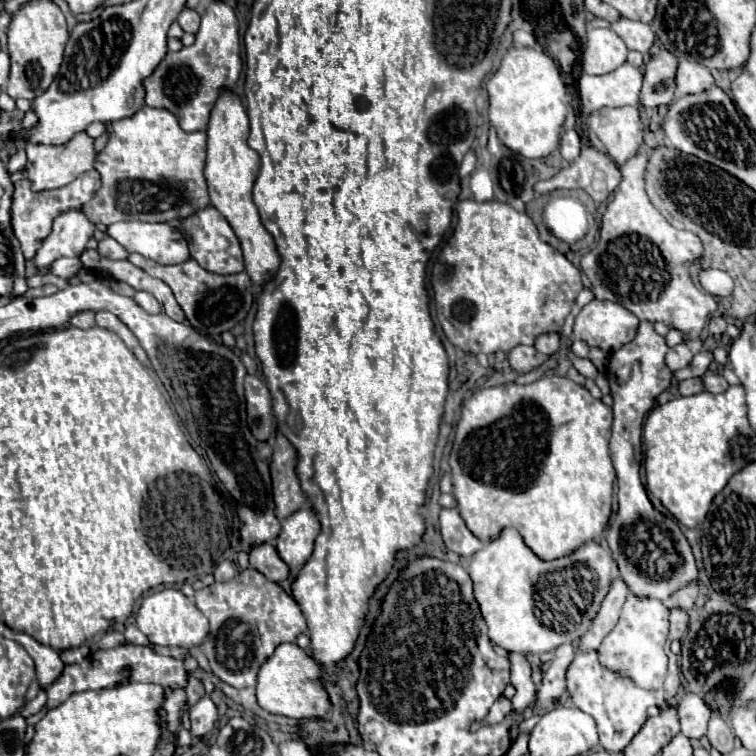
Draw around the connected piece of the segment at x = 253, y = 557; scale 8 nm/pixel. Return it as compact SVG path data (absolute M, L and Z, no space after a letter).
M272 542L260 544L250 552L250 566L276 584L284 582L290 576L288 564L278 556L278 550L274 548Z

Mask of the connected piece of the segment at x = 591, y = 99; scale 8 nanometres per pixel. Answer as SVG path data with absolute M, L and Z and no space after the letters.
M628 62L604 76L582 74L578 82L584 112L594 112L606 106L636 106L640 88L642 72Z

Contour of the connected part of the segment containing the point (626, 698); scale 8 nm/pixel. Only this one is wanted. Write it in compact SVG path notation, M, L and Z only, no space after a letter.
M576 652L572 664L566 672L566 684L572 702L586 714L590 714L598 724L600 744L604 750L618 754L622 752L630 740L636 736L636 732L646 722L646 710L654 702L654 692L638 688L628 676L622 676L618 672L610 672L598 662L598 652Z

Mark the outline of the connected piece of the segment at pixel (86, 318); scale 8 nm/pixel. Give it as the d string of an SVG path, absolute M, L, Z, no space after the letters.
M80 312L80 314L76 314L72 320L70 320L70 324L72 326L76 326L76 328L92 328L92 326L96 326L96 322L94 322L94 312Z

